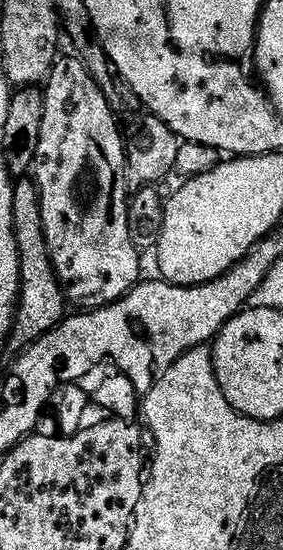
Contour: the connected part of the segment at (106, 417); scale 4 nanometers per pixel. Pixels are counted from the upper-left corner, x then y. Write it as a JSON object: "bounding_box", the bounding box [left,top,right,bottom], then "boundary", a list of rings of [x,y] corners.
{"bounding_box":[42,356,141,435],"boundary":[[[101,356],[88,371],[76,377],[76,389],[64,391],[64,407],[72,409],[76,415],[43,415],[42,431],[45,435],[77,435],[94,430],[96,425],[131,424],[137,422],[141,396],[130,381],[127,371],[123,371],[120,363],[111,361],[111,356]]]}

